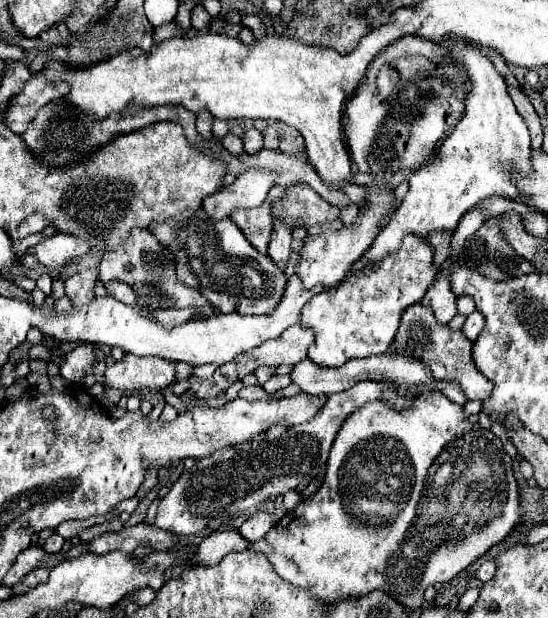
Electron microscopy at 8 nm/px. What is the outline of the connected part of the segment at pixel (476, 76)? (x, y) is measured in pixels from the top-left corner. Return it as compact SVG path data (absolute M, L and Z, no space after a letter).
M454 42L450 52L458 62L462 62L472 82L472 90L466 98L464 118L444 140L438 156L412 172L410 190L400 208L394 212L388 226L380 230L366 256L354 262L350 274L360 274L364 268L378 264L384 256L396 254L406 234L426 238L434 232L454 230L460 216L468 208L476 206L482 198L498 196L516 202L522 200L522 194L518 194L514 186L514 178L518 174L530 174L530 134L514 108L506 82L496 72L492 62L480 52L480 48L466 42Z

